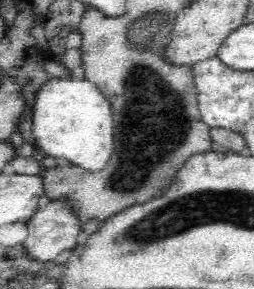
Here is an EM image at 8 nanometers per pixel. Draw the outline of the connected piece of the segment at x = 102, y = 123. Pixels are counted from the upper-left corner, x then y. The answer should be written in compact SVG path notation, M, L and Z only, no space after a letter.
M53 78L39 86L32 106L32 134L35 138L35 147L43 155L60 159L63 163L71 163L83 171L98 172L110 160L114 148L113 112L110 101L101 93L101 90L83 79Z

